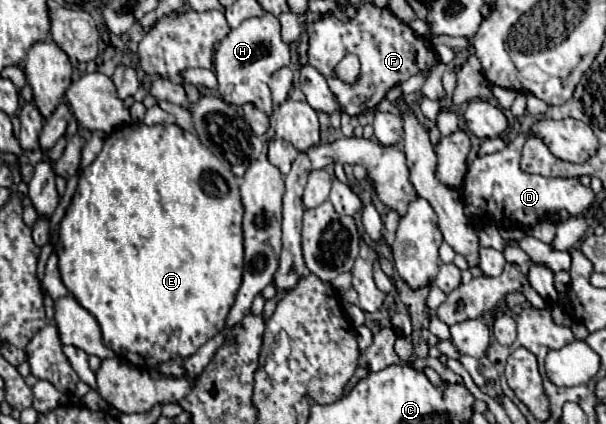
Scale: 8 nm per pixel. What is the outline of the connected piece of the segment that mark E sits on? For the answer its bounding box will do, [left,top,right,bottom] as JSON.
[56,123,244,371]

